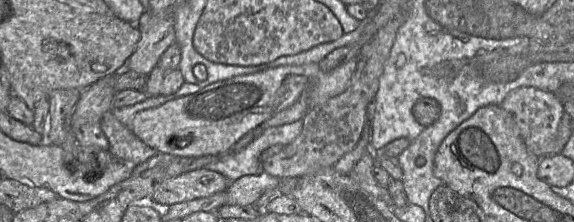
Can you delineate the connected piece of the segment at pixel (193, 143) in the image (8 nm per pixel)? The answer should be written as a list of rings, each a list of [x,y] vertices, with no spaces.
[[[352,58],[329,72],[322,71],[317,63],[287,65],[217,81],[196,93],[136,113],[128,128],[158,153],[179,157],[223,155],[245,134],[293,105],[300,97],[306,97],[310,109],[344,92],[357,64],[358,58]]]

